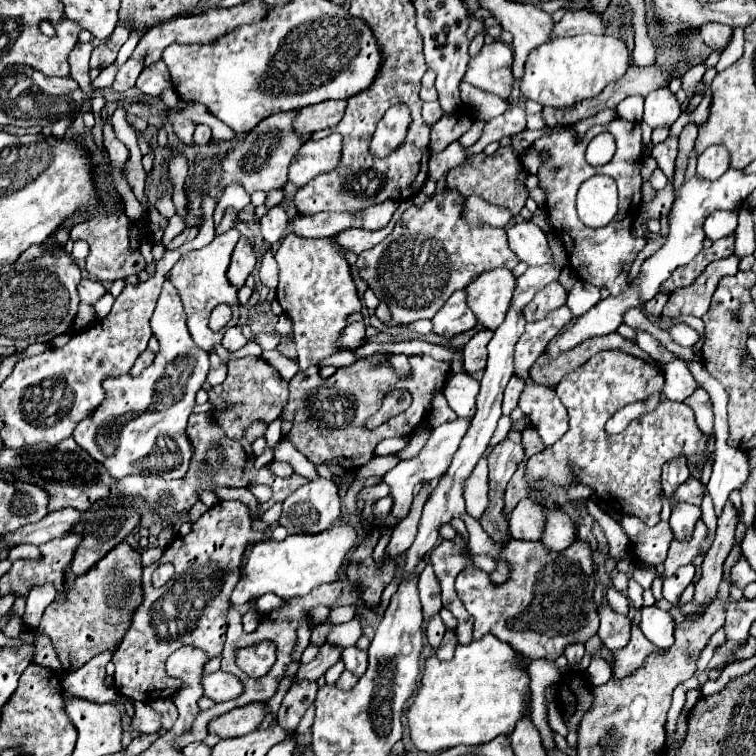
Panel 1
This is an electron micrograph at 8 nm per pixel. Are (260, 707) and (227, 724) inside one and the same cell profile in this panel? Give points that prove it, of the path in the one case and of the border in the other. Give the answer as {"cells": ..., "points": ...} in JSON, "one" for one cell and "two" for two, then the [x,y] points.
{"cells":"one","points":[[233,728]]}

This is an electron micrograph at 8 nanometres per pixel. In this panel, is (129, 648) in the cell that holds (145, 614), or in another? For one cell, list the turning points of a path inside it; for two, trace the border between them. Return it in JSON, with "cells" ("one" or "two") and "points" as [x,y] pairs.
{"cells":"one","points":[[140,642]]}

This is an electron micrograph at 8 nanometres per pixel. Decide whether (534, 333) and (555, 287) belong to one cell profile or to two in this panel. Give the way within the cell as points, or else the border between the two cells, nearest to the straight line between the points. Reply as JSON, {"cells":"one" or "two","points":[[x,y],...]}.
{"cells":"two","points":[[526,323],[542,320],[543,318],[546,318],[553,310],[556,310],[557,308],[566,305]]}

